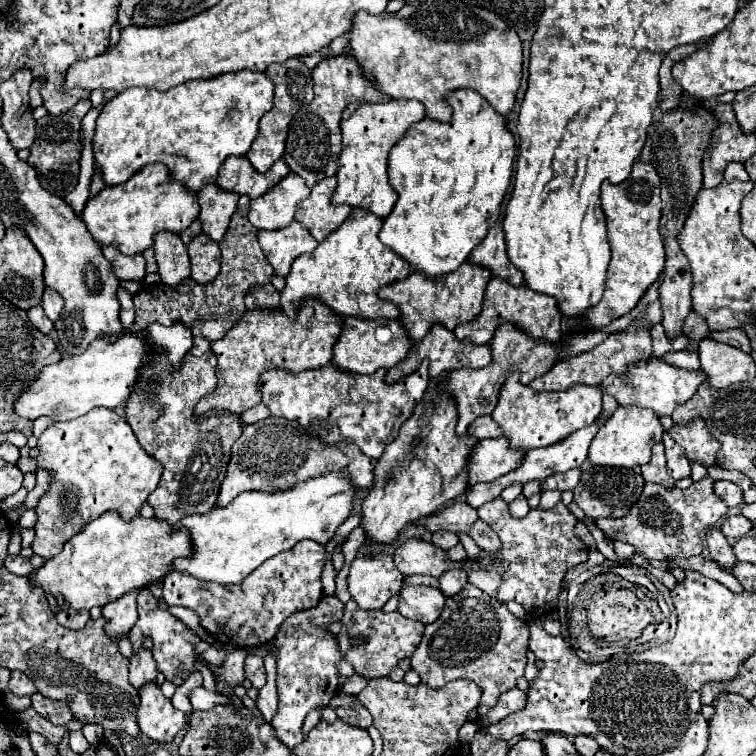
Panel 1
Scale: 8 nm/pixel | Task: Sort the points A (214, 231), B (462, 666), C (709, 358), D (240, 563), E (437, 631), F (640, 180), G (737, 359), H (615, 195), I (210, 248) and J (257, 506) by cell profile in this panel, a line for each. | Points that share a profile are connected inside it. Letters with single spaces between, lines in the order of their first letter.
A
B E
C G
D J
F H
I

